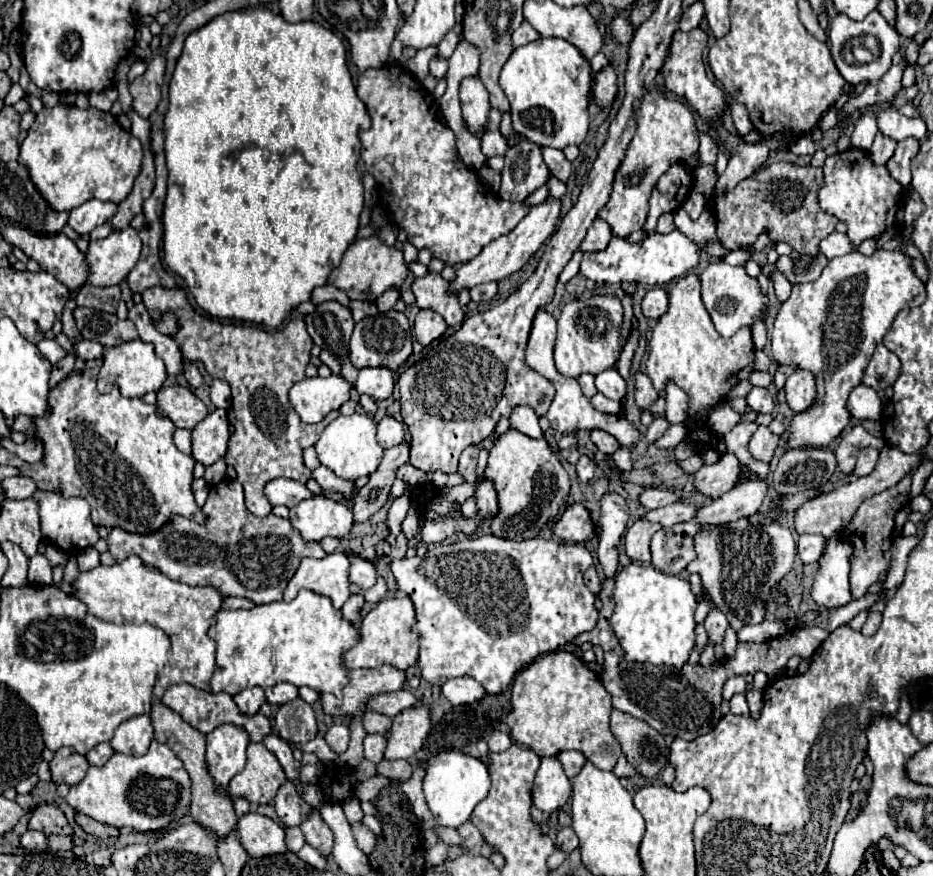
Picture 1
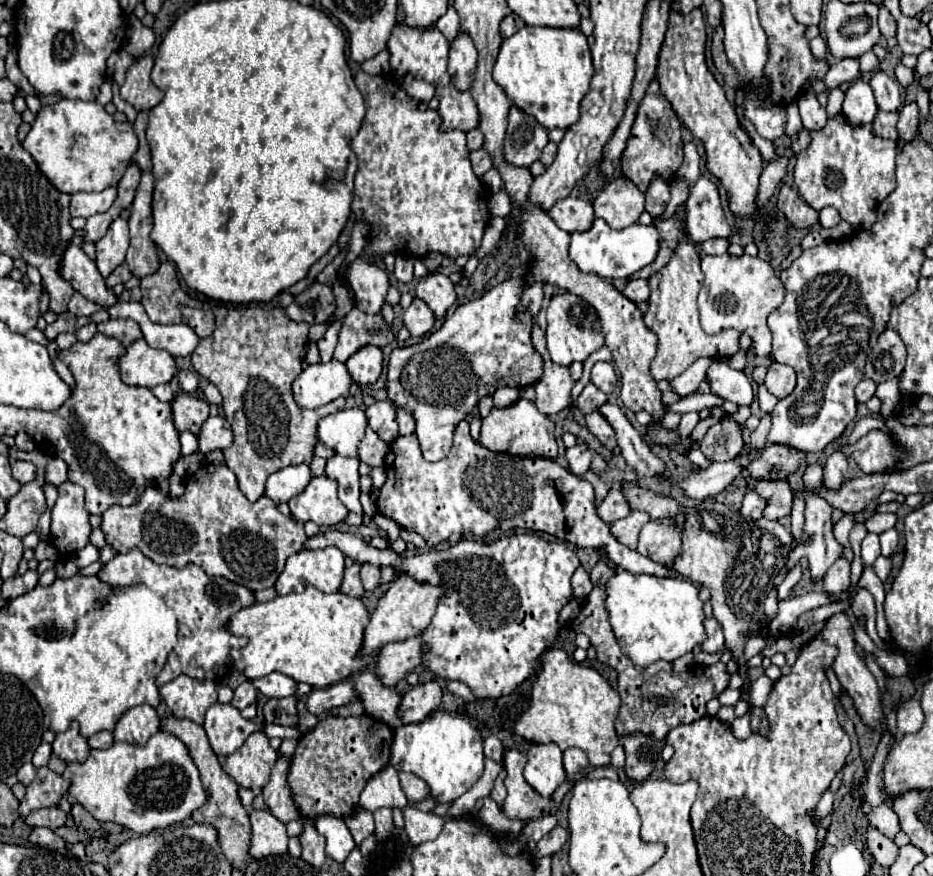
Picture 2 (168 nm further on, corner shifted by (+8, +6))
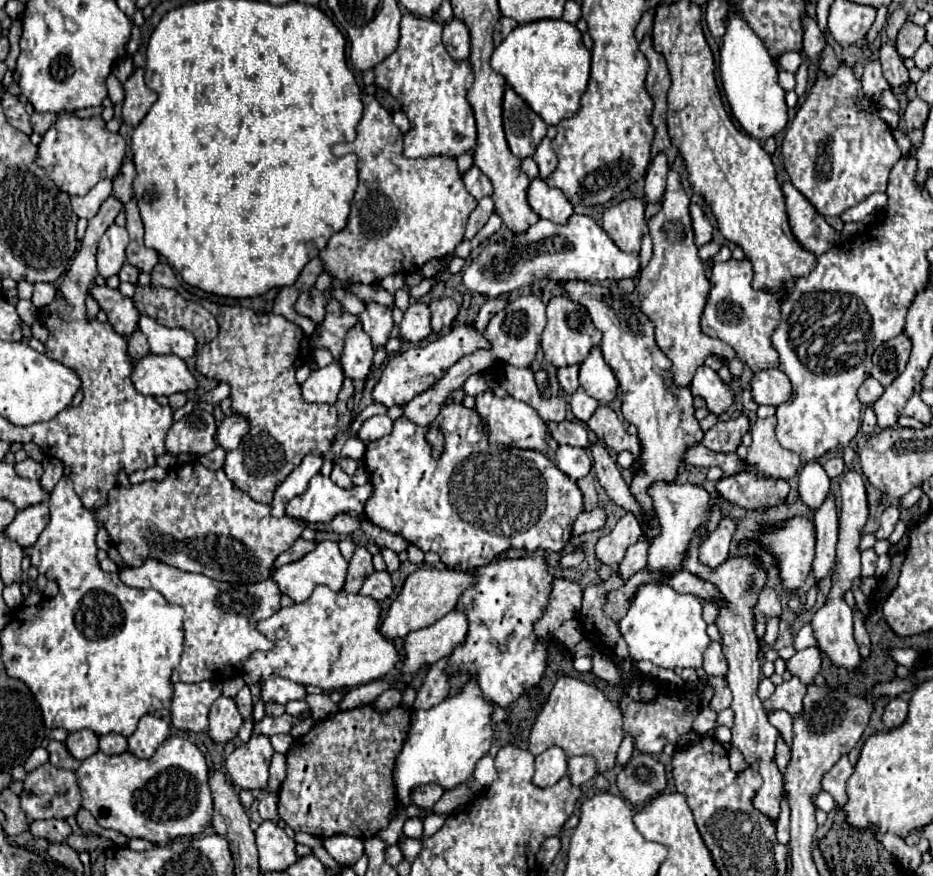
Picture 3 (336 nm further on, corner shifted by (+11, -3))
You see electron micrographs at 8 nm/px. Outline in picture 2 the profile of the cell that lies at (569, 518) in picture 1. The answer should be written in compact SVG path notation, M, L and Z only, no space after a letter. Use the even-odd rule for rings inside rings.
M461 420L455 428L455 438L451 452L441 458L439 462L427 462L419 450L419 442L415 434L397 436L387 450L385 456L385 470L387 480L379 490L379 498L375 502L379 514L395 520L401 528L415 530L419 536L425 538L429 546L437 546L443 540L455 546L463 540L465 534L485 536L487 532L501 528L501 530L533 530L533 532L547 532L561 540L567 540L581 548L599 548L607 554L607 558L617 564L619 568L633 572L633 574L653 574L653 576L671 576L669 566L653 562L651 558L641 556L635 550L629 550L621 542L613 538L609 526L595 514L595 500L593 500L593 486L571 474L559 462L545 458L545 456L513 456L509 452L499 452L499 480L495 478L497 472L497 454L479 444L469 434L469 422Z

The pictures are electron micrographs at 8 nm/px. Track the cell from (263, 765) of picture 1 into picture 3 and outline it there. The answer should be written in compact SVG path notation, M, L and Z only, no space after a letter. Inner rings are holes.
M252 735L248 743L234 749L226 759L226 771L240 789L266 789L272 745L266 735Z

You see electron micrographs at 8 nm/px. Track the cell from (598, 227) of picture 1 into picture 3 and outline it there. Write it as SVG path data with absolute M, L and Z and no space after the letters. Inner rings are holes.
M540 177L532 179L530 183L528 203L540 219L548 219L552 223L568 223L568 219L574 215L574 207L564 193L548 187Z

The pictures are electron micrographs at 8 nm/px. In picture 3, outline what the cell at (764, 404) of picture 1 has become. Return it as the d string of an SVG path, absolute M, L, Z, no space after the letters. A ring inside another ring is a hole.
M706 365L696 369L690 391L694 397L700 395L706 401L706 409L714 415L724 413L734 403L734 391L730 389L730 385L724 383L720 375Z

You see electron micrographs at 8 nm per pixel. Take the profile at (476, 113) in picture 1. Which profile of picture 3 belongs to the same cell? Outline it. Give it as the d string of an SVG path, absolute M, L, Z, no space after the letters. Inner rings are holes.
M452 19L444 25L444 47L454 61L466 61L470 57L470 35L462 21Z

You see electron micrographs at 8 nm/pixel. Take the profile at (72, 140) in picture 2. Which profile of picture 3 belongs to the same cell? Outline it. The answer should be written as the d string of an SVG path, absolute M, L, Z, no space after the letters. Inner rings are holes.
M60 111L54 125L42 135L36 163L46 175L70 197L86 195L100 179L114 179L120 173L126 153L126 141L118 133L106 129L106 121L98 117L78 117L74 111Z

